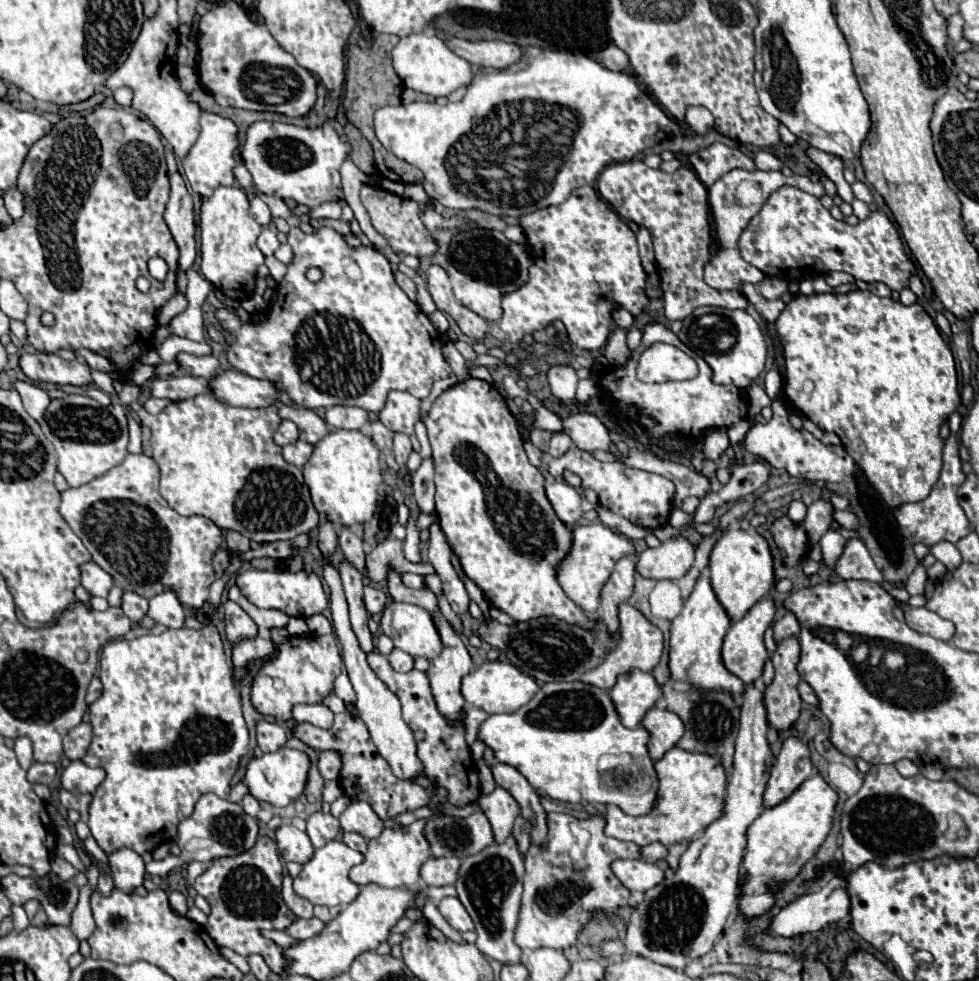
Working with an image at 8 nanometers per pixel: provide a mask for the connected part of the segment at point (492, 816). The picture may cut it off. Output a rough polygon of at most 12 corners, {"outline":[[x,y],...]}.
{"outline":[[505,788],[481,796],[477,804],[489,818],[495,840],[505,842],[519,814]]}

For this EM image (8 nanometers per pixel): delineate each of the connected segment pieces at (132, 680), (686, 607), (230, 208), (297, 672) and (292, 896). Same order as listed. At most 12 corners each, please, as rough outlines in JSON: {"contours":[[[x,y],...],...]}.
{"contours":[[[213,624],[111,640],[83,762],[105,854],[177,838],[249,750]],[[699,576],[671,622],[671,678],[743,694],[723,666],[731,618]],[[239,186],[201,206],[201,272],[233,300],[255,290],[261,226]],[[331,634],[291,636],[251,684],[259,714],[333,694],[343,660]],[[283,876],[283,900],[299,918],[313,916],[313,904],[293,892]]]}

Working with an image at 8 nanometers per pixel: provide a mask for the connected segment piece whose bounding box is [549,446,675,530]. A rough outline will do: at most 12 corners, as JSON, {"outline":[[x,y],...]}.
{"outline":[[571,446],[549,474],[575,472],[599,504],[649,530],[667,524],[675,484]]}

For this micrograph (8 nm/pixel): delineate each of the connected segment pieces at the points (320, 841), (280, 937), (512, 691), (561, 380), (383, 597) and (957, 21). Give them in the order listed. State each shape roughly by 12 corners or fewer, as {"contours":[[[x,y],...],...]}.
{"contours":[[[331,814],[307,818],[307,834],[315,848],[335,840],[341,830]],[[265,932],[267,938],[283,948],[297,944],[293,936],[285,932]],[[485,662],[463,678],[463,698],[513,714],[539,686],[517,666]],[[551,366],[551,392],[563,404],[575,402],[577,374],[571,366]],[[365,586],[365,608],[379,614],[387,602],[381,588]],[[947,18],[947,32],[953,42],[963,38],[963,18]]]}

